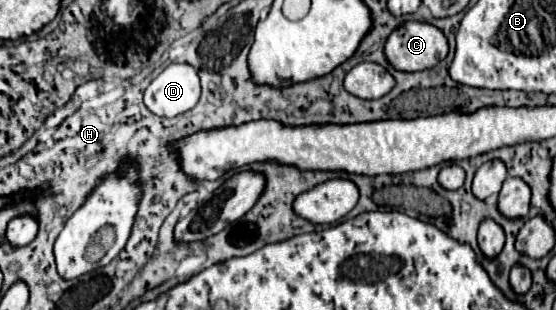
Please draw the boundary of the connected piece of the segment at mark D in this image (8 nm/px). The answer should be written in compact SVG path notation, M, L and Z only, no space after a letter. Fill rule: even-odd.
M169 64L145 90L145 106L165 118L175 118L199 102L199 76L191 64Z

